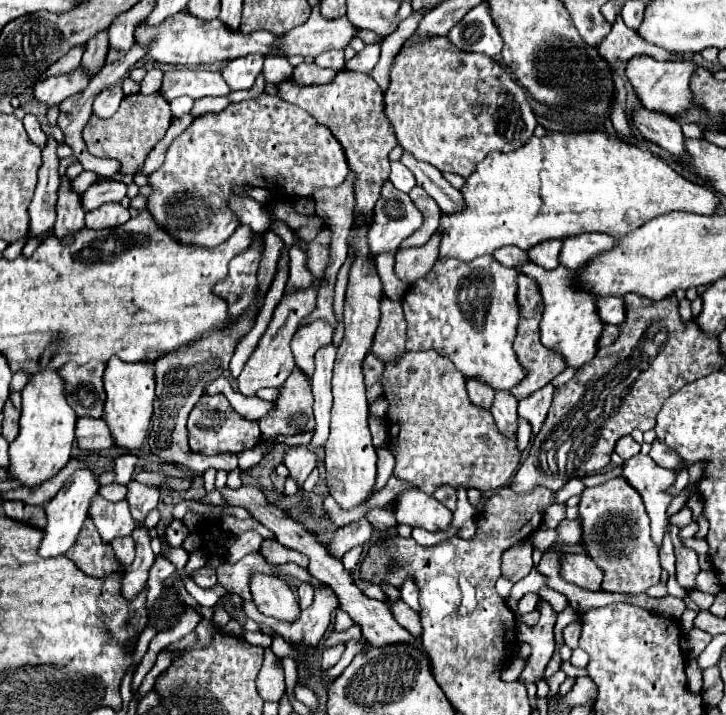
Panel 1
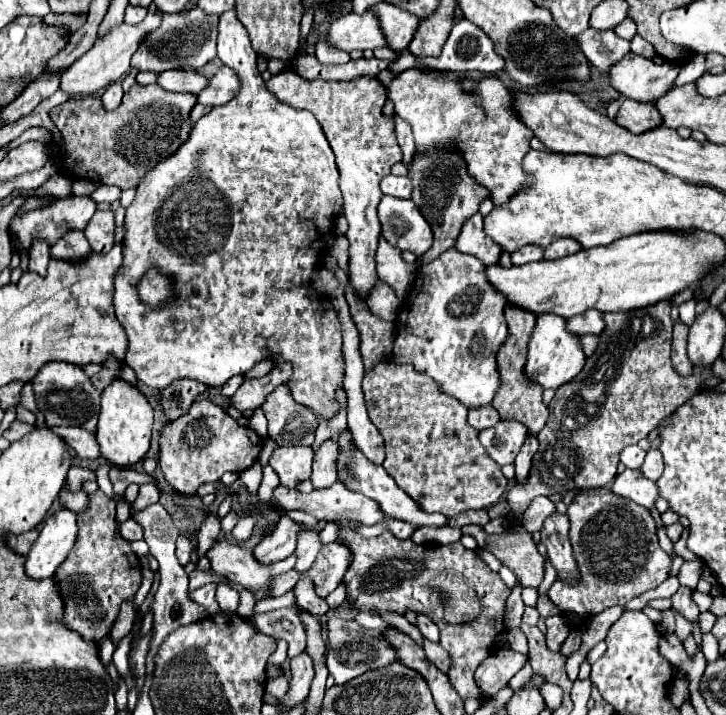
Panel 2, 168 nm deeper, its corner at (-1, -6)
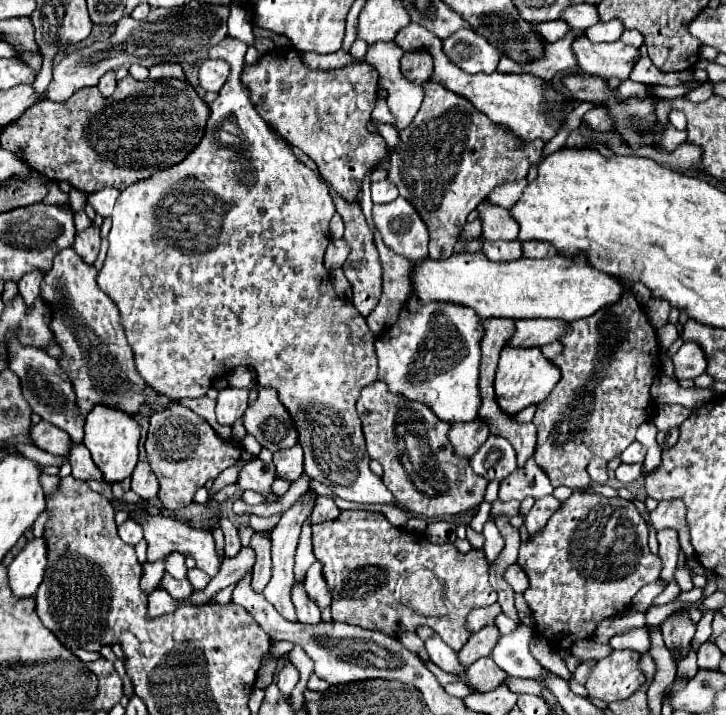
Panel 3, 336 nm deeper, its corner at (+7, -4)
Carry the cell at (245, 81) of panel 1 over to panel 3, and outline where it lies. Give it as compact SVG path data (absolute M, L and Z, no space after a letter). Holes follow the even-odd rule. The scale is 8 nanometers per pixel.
M205 59L199 67L199 83L205 91L219 91L229 77L229 63L223 59Z

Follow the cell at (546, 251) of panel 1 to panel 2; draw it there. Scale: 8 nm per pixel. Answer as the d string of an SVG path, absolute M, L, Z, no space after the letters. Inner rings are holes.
M525 245L511 255L511 261L513 261L513 265L527 265L527 263L533 263L533 261L541 261L543 255L545 255L543 247Z

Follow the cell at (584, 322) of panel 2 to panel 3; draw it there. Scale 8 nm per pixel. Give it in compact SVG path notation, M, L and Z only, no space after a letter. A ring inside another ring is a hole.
M521 319L515 321L515 333L509 337L509 347L543 347L557 341L565 331L565 321L561 319Z

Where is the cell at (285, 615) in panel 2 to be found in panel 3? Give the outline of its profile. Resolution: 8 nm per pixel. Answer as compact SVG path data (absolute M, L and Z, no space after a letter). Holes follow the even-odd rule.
M281 657L281 663L283 663L283 669L279 671L277 687L279 687L279 691L281 691L281 697L283 697L283 699L289 699L293 687L295 687L297 681L299 681L299 671L295 669L295 665L293 665L287 657Z

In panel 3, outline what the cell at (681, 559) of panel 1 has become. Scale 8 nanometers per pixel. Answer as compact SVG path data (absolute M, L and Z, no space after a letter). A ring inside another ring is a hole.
M677 611L673 617L661 623L661 633L669 651L677 655L677 661L689 655L689 643L695 635L695 623L689 619L687 611Z

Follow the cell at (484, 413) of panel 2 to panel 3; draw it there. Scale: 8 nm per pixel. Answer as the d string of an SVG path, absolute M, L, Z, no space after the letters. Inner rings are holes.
M475 419L473 423L453 425L449 429L447 437L449 437L449 443L451 443L455 455L459 455L463 459L471 459L481 449L481 445L487 441L489 429L479 419Z

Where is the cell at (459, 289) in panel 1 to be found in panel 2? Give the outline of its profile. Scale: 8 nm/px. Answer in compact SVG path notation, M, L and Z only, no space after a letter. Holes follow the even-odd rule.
M451 247L449 251L441 253L433 263L425 265L425 269L419 269L417 273L417 279L413 283L413 289L407 297L407 305L403 301L403 307L401 307L401 315L399 315L399 327L395 327L395 347L393 347L393 357L391 361L395 363L411 363L413 367L417 367L417 371L425 371L429 373L429 377L433 377L437 383L441 383L441 389L445 389L445 393L449 393L451 397L455 397L457 401L461 401L467 409L475 409L475 407L481 407L481 405L489 405L501 385L501 377L499 377L499 369L497 369L497 351L501 349L501 345L505 343L505 339L509 337L509 329L507 329L507 321L505 321L505 305L507 305L507 297L503 293L499 293L491 283L489 279L485 277L485 265L473 257L473 255L465 255L465 253L459 253L455 247Z

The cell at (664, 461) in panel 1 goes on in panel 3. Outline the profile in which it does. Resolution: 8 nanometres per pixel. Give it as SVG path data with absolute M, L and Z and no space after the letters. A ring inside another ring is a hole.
M621 463L615 471L615 477L617 481L621 483L633 483L641 477L641 465L627 465L627 463Z

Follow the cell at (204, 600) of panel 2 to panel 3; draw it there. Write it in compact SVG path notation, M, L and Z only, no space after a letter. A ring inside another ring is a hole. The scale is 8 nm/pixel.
M169 573L163 575L163 579L159 581L159 587L165 589L169 595L173 595L173 597L177 597L177 599L189 597L189 595L193 593L193 587L191 587L191 583L189 583L187 579L177 581L177 579L173 579Z

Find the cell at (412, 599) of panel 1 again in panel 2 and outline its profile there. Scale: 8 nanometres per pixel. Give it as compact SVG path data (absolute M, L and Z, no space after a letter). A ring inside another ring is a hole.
M417 613L417 627L419 627L419 631L423 633L423 637L427 637L427 639L431 639L431 641L437 641L439 629L437 629L437 625L435 625L427 615Z

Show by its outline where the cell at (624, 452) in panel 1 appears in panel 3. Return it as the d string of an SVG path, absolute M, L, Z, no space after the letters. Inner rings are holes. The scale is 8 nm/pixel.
M633 441L623 453L621 453L621 459L623 463L643 463L645 459L645 447L639 443L639 441Z

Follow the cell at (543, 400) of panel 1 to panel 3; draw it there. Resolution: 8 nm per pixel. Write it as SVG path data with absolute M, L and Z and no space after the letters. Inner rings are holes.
M529 459L525 469L517 469L513 475L509 475L509 479L503 479L499 487L501 501L523 501L525 497L538 499L552 493L553 487L545 471L541 471L533 459Z

